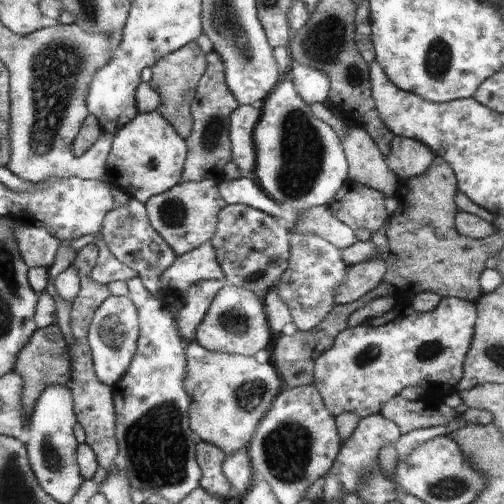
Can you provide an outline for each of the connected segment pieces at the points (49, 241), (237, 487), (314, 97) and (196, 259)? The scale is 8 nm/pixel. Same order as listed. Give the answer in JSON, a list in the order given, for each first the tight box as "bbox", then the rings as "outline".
[{"bbox":[16,225,61,269],"outline":[[[32,225],[16,226],[16,242],[28,268],[49,269],[61,245],[47,229]]]},{"bbox":[223,446,254,497],"outline":[[[244,446],[224,460],[223,473],[232,486],[230,496],[244,497],[249,488],[253,486],[254,472],[250,464],[248,449],[249,446]]]},{"bbox":[289,63,330,105],"outline":[[[292,63],[289,77],[296,92],[307,105],[324,103],[329,98],[330,81],[315,68]]]},{"bbox":[160,241,224,293],"outline":[[[206,241],[194,250],[177,256],[176,260],[160,276],[162,289],[178,293],[186,292],[192,284],[202,280],[220,280],[224,276],[212,242]]]}]

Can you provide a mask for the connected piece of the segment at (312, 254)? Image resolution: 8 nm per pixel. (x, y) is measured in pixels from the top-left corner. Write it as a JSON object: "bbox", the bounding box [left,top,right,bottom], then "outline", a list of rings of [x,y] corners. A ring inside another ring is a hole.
{"bbox":[278,230,346,331],"outline":[[[293,230],[290,235],[288,268],[280,276],[278,294],[290,310],[297,330],[311,331],[316,328],[335,306],[334,296],[346,276],[346,264],[342,262],[341,250],[316,234],[302,234]]]}

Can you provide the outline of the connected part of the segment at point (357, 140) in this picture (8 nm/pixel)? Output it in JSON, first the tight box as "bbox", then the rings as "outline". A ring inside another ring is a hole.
{"bbox":[341,127,400,197],"outline":[[[348,127],[348,134],[341,140],[342,148],[349,164],[348,179],[382,192],[385,197],[397,194],[400,180],[386,166],[384,155],[372,140],[372,137],[361,127]]]}

